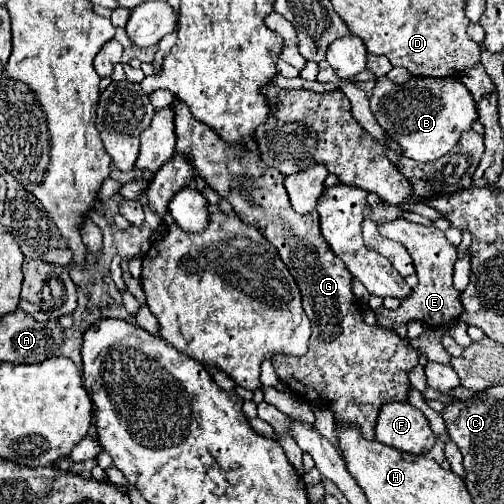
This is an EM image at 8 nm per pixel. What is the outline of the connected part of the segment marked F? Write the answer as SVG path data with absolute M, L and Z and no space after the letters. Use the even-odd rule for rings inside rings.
M390 402L382 406L376 420L376 440L402 452L426 454L434 446L436 436L422 410L408 402Z

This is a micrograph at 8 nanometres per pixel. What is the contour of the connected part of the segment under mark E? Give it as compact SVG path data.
M402 218L380 224L380 234L392 240L398 240L406 246L408 254L414 260L414 268L418 274L418 286L414 288L412 296L402 300L398 310L376 310L376 316L384 328L394 328L394 324L408 324L412 320L424 322L426 326L448 326L452 320L456 320L462 314L462 302L460 294L452 284L454 274L454 262L456 262L456 248L446 240L444 232L434 226L420 226L414 222L406 222Z

